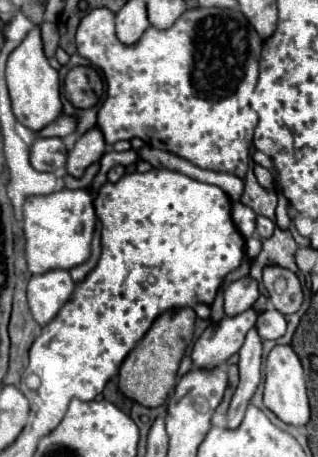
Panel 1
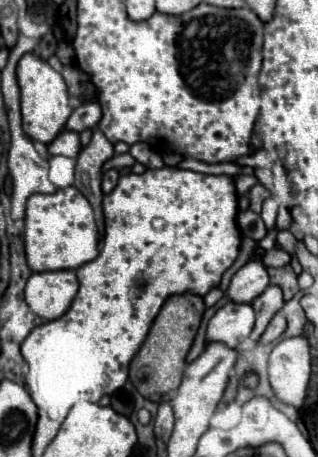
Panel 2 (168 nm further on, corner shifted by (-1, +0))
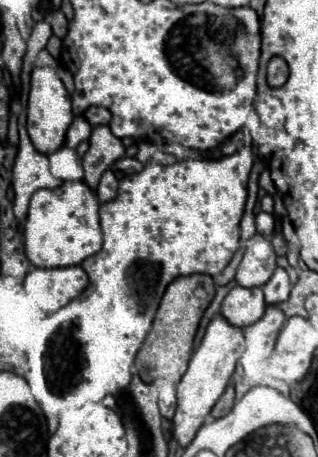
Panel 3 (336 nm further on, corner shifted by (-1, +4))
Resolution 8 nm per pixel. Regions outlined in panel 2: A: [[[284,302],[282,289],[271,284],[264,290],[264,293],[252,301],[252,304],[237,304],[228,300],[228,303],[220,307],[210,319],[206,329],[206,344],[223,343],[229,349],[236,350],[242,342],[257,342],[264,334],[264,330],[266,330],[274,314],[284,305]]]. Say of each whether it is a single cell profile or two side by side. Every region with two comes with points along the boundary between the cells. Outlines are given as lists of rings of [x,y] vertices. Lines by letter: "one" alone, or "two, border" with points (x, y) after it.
A: two, border (251, 304), (254, 311), (254, 324), (247, 338), (248, 340)

